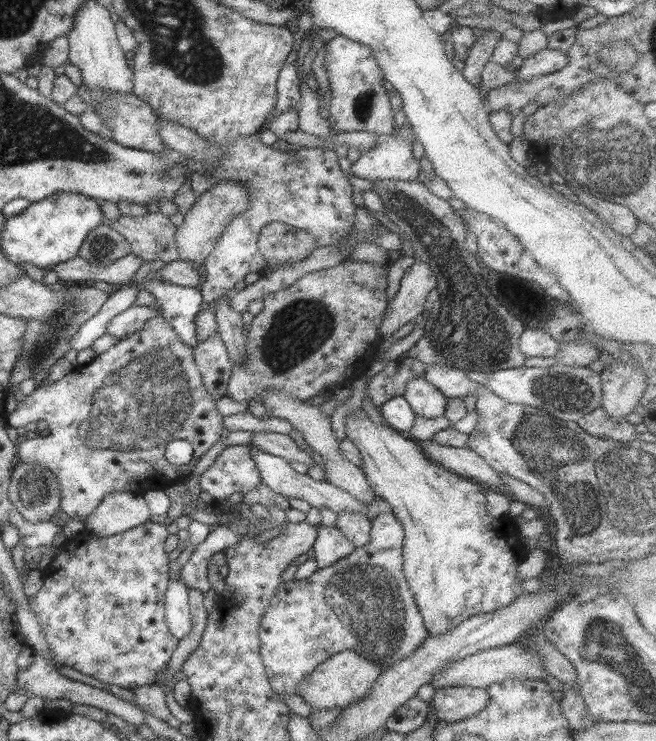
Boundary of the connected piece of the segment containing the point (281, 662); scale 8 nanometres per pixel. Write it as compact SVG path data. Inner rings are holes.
M382 509L371 521L369 542L365 546L355 547L347 556L317 569L307 578L293 579L277 588L257 628L261 664L270 688L277 695L295 695L296 687L309 672L313 672L321 661L343 650L355 651L371 663L379 663L386 668L425 642L428 632L402 573L402 546L403 529L399 521L389 510Z

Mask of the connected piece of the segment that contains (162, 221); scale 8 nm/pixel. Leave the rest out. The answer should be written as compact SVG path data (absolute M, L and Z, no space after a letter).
M146 212L144 216L121 216L109 221L102 218L100 225L115 230L129 244L130 253L147 261L177 261L174 233L176 227L160 212Z

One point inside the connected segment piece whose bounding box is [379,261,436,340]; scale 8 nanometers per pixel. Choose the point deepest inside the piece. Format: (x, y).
(418, 280)

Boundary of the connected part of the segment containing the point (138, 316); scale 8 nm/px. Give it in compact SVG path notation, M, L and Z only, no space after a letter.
M133 304L121 314L117 314L117 316L109 319L107 326L105 326L105 332L109 336L113 336L113 338L124 339L135 331L139 331L149 318L157 315L159 312L160 310L155 310L151 306L146 307Z

